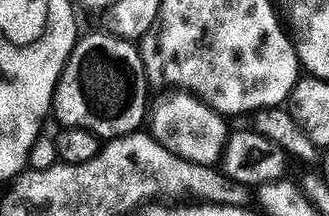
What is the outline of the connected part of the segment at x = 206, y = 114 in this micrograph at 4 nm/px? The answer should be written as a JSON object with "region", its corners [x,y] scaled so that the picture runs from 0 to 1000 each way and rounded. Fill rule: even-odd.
{"region":[[[529,426],[526,449],[514,454],[502,477],[489,481],[471,514],[462,519],[456,588],[459,620],[483,667],[502,671],[526,713],[562,741],[581,741],[590,759],[623,759],[650,769],[669,718],[681,704],[690,648],[699,639],[702,597],[693,597],[693,569],[681,537],[660,528],[641,495],[623,486],[611,463],[596,454],[581,426]]]}

